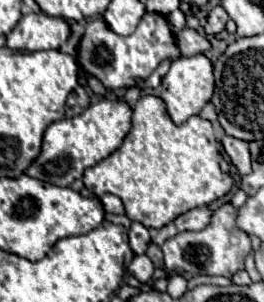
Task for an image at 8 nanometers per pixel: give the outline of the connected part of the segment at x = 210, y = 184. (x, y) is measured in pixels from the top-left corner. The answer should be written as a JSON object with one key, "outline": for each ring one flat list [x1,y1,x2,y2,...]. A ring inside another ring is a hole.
{"outline":[[147,95,133,107,131,121,133,129,123,145,85,171,83,183,93,195,113,193,121,199,131,221,161,229,189,209,209,205,231,191,233,179,219,167,217,137,207,119,191,117,185,125,175,125,165,103]]}

